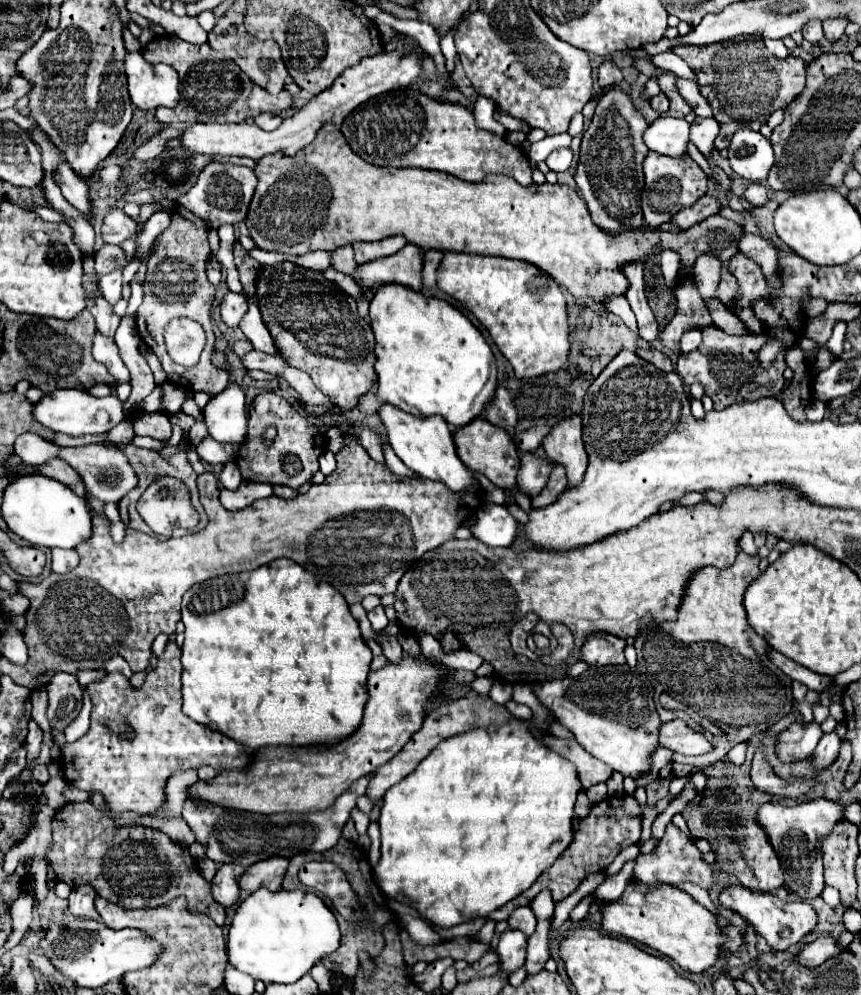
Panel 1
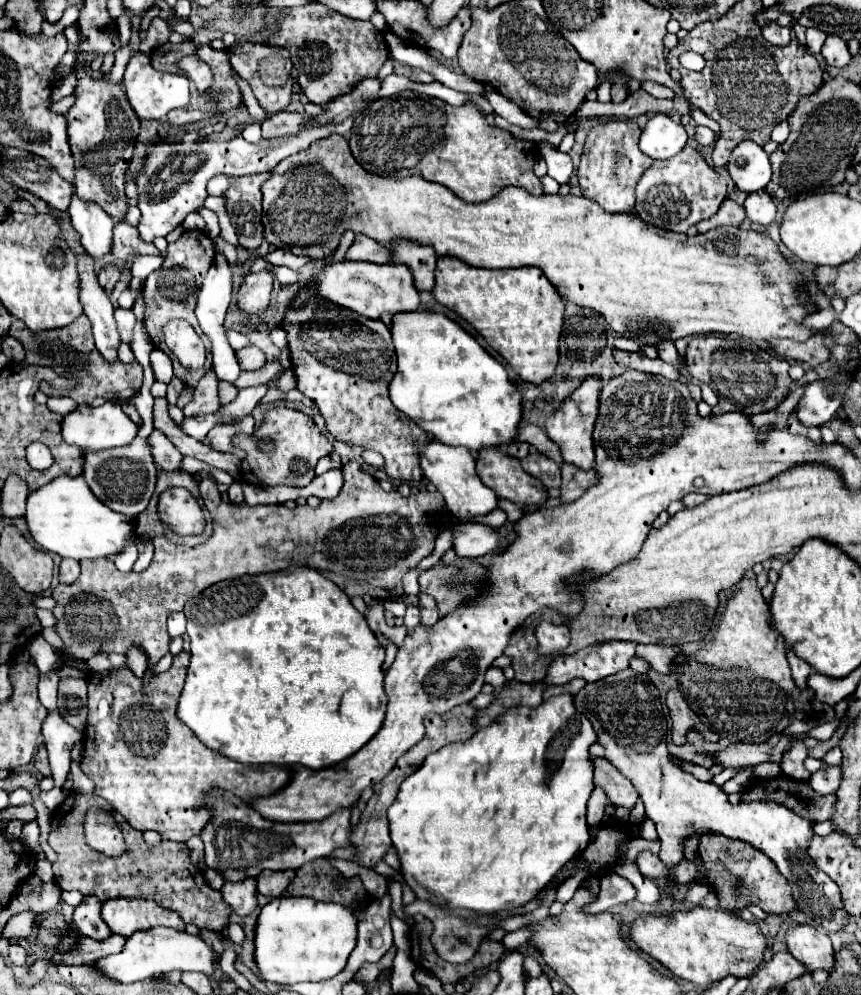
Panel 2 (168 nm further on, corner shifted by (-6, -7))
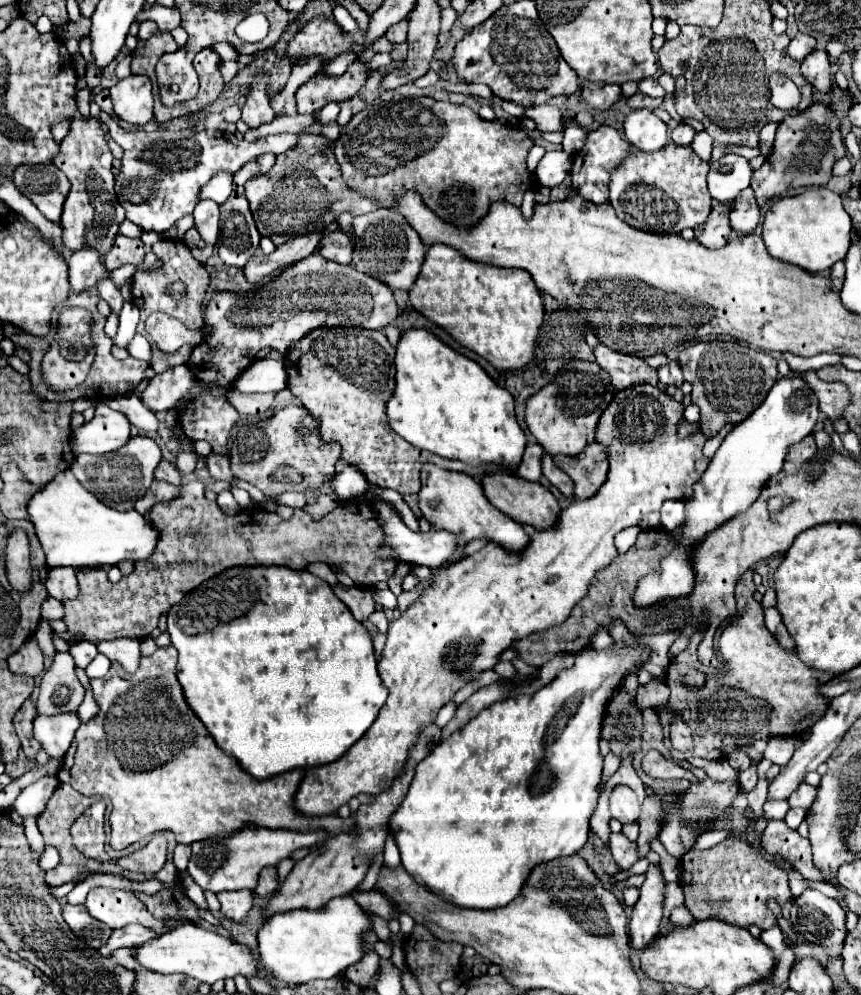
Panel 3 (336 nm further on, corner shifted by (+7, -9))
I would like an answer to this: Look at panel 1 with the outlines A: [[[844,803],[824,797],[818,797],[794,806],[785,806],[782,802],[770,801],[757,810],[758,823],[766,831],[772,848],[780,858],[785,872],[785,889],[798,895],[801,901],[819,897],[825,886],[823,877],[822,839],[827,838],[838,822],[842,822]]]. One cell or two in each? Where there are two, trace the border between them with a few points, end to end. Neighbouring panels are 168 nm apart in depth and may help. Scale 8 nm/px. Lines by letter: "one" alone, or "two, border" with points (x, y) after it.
A: one

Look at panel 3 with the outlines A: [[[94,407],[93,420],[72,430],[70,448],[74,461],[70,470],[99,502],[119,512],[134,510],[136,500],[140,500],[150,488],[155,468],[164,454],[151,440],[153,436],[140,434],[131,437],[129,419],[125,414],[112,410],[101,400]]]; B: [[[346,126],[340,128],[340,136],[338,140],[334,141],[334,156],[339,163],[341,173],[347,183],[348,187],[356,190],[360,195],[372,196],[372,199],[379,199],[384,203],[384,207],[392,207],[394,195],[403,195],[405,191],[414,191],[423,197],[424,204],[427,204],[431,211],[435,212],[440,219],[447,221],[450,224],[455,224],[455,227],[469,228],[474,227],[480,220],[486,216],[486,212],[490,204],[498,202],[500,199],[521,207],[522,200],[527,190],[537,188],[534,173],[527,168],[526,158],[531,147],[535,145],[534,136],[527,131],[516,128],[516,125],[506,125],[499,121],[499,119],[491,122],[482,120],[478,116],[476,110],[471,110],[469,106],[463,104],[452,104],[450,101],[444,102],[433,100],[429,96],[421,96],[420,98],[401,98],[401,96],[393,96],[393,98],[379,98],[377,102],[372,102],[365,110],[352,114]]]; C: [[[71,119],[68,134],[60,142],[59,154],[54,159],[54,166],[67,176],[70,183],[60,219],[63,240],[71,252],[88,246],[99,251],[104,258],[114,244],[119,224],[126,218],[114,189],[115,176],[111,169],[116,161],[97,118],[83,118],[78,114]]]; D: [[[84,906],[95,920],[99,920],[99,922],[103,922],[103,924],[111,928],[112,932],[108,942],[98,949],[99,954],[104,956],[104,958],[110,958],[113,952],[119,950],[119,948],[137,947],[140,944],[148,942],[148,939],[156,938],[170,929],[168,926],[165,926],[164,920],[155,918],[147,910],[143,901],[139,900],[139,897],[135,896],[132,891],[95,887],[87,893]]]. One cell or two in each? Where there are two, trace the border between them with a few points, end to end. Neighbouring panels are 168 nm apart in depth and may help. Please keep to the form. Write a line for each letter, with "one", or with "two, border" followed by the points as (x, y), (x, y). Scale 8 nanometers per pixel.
A: two, border (131, 437), (115, 451), (98, 455), (84, 452), (74, 455)
B: one
C: one
D: two, border (112, 931), (134, 922), (158, 934)

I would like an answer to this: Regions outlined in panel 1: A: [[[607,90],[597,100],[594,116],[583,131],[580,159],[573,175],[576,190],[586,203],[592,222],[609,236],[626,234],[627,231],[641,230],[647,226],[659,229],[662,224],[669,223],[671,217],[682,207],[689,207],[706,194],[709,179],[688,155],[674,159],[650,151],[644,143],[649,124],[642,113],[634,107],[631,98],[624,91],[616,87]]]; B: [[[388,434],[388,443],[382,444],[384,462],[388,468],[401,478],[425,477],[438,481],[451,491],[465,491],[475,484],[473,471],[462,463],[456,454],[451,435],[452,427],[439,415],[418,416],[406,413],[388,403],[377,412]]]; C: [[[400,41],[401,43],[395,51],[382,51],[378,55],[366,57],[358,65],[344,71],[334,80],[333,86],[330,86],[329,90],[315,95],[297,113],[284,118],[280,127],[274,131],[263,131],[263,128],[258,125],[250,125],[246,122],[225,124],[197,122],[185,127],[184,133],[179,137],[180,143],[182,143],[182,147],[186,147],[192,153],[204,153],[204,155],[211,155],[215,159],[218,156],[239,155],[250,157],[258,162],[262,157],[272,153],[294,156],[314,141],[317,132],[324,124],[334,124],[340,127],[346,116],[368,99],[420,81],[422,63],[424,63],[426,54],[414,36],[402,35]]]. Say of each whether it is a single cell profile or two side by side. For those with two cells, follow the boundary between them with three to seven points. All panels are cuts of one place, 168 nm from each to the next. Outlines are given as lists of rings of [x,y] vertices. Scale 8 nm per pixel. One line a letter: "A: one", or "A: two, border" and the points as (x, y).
A: two, border (650, 151), (642, 162), (644, 184), (640, 193), (641, 211), (647, 225)
B: two, border (388, 441), (393, 452), (418, 475)
C: one

